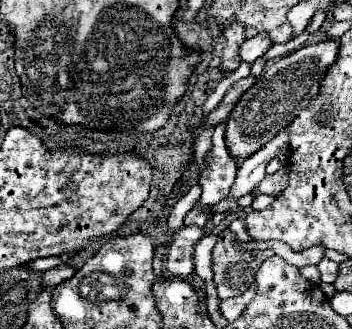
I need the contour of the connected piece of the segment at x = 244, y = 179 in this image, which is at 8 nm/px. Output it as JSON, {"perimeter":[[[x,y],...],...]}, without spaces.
{"perimeter":[[[279,132],[271,142],[267,142],[267,146],[263,146],[263,150],[255,152],[251,158],[247,158],[237,170],[237,178],[231,186],[229,198],[237,200],[237,198],[249,194],[255,186],[259,186],[259,182],[265,178],[265,166],[285,144],[287,144],[287,134]]]}

